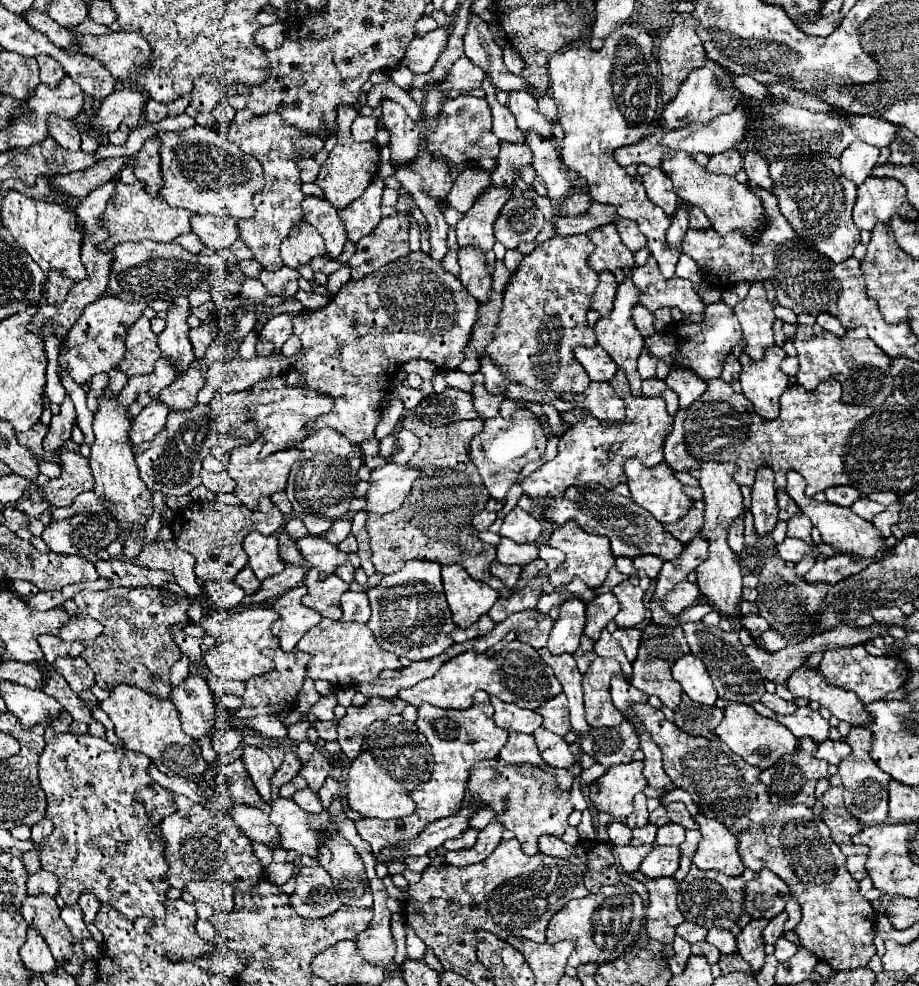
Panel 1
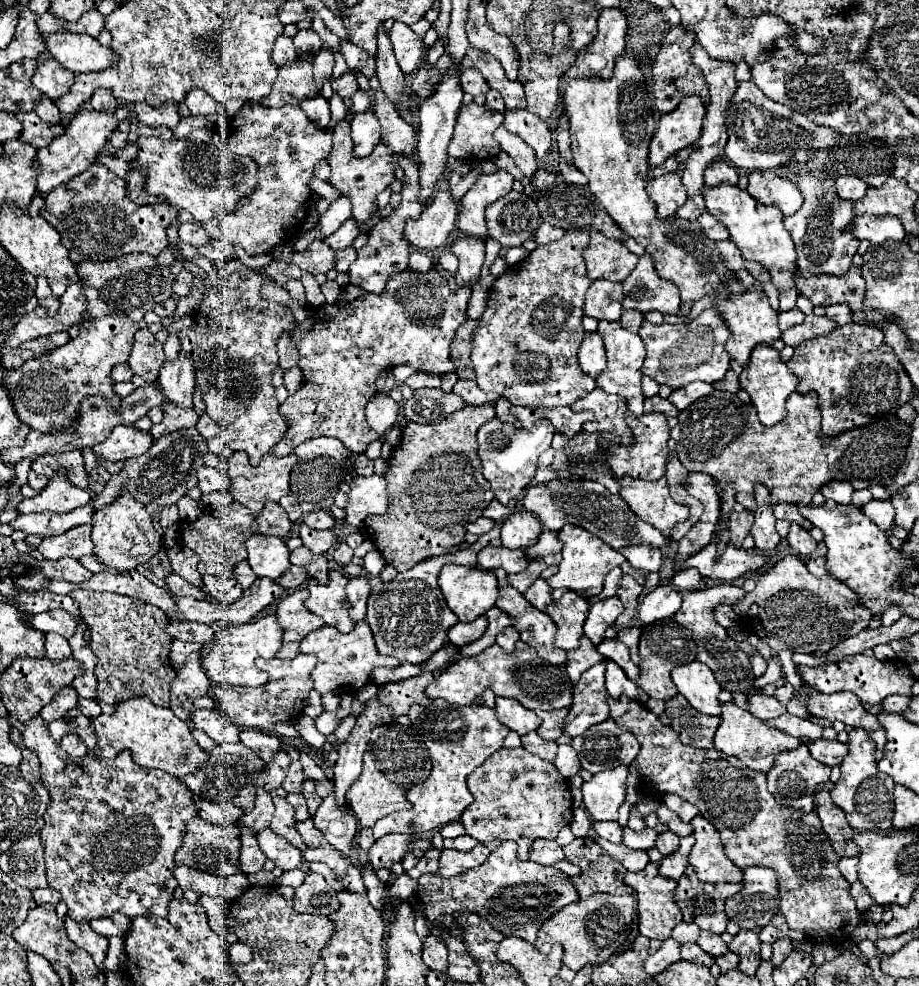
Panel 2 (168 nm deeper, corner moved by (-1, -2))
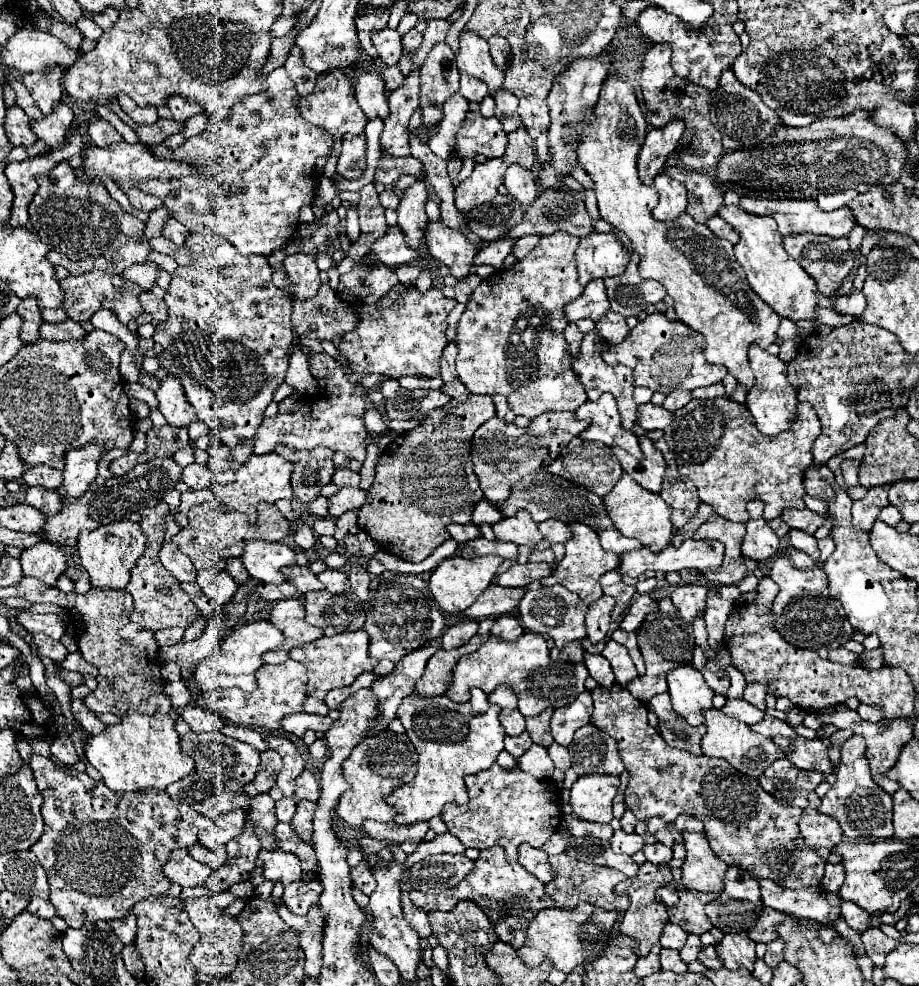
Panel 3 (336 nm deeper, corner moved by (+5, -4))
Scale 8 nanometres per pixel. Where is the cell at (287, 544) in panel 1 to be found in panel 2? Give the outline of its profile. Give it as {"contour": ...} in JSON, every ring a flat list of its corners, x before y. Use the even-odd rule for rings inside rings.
{"contour":[[292,566,282,578,278,578,276,582,280,584,280,586,284,586,286,590,294,590,294,588,300,588,304,582,306,582,306,578,308,578,308,574,306,574,306,570,302,568,302,566]]}

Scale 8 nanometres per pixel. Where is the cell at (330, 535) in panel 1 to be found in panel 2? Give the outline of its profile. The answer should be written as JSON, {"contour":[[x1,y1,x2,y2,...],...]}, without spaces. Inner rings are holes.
{"contour":[[308,524,300,526,300,538,304,546,314,554,326,554,336,546,336,536,332,530,314,530]]}

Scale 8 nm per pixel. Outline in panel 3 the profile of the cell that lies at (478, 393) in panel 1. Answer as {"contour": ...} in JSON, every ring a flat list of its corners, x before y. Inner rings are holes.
{"contour":[[452,380,452,384,444,384,442,390,444,390,448,396,452,396,454,400,458,400,458,402,468,400,468,396,470,396,470,390,468,390,460,380]]}

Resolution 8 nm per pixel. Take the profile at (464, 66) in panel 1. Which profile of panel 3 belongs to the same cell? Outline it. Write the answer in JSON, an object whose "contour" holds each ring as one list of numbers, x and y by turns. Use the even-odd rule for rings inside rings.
{"contour":[[460,76,460,88,458,92,468,100,468,102,482,102,484,96,488,96,488,90,480,80,472,80,472,76]]}

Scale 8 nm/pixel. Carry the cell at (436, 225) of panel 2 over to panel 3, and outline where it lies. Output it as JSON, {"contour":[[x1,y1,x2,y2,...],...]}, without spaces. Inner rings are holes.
{"contour":[[390,226,382,238,378,238,370,248,370,262,380,262,390,268,408,264,418,258,416,248,408,246,400,226]]}

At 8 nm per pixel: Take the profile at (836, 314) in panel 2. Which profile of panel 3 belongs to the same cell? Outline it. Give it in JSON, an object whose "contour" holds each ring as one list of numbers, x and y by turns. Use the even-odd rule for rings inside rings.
{"contour":[[862,292,848,294,848,296,840,296,834,302,834,310,836,312,846,314,846,316,854,316,854,318,858,318,860,312,864,312,864,308,866,308,866,300,864,300,864,294]]}

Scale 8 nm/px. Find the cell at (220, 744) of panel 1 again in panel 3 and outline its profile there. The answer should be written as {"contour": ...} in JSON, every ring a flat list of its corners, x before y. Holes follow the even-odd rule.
{"contour":[[200,706,184,708,182,720,190,724,192,732,214,732,222,728,222,720,214,712,208,712,208,708,200,708]]}

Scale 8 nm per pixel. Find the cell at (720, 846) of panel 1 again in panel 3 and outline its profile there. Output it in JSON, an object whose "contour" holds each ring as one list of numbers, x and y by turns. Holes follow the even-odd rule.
{"contour":[[684,832,686,842,686,860,682,866,682,882,690,890,698,892,722,892,724,890,724,872,728,870,728,864,724,864,716,854,712,854,710,844,706,840,704,832]]}

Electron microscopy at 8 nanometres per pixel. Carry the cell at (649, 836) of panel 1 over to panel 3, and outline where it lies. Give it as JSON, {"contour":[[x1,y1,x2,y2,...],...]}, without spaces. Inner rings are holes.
{"contour":[[616,830,614,836,610,838,610,846,614,852,620,852,620,854,636,854,638,850,644,848,644,838,638,836,636,832,632,834,626,834,624,830]]}

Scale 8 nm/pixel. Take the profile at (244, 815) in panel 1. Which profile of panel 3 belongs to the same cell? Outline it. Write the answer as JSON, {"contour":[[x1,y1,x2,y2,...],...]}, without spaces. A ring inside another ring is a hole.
{"contour":[[262,848,258,858,264,862,264,878,266,880,284,880,282,884,290,884,300,878,302,868,300,860,284,850,266,850]]}

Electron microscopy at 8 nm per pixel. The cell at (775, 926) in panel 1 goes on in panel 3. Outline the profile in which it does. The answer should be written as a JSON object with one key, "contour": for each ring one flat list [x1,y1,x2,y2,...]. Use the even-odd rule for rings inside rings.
{"contour":[[766,908,764,916,760,918,762,922,758,922,752,930,750,930,750,938,754,942,772,942,774,938,778,938,778,924,784,920,786,914,774,912,772,908]]}

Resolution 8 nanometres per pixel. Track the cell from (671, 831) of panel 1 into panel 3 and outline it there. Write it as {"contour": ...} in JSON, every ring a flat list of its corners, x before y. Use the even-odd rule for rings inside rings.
{"contour":[[654,842,644,846,644,854,648,858,648,862,652,864,666,864,672,858,672,848,664,846,662,842]]}

